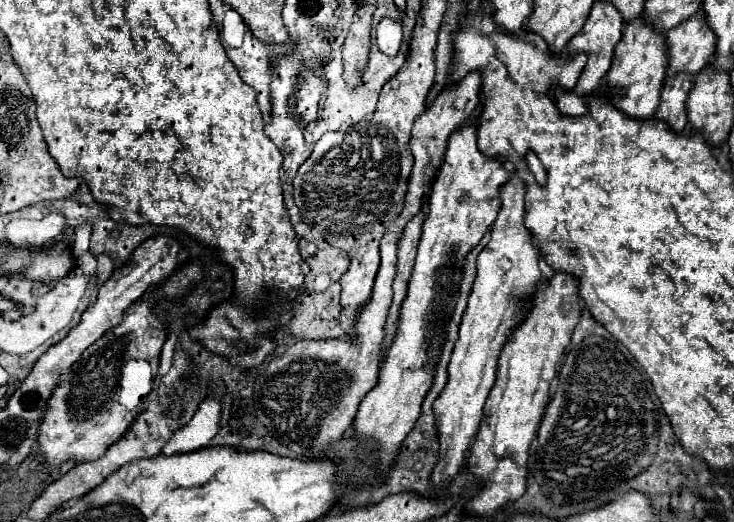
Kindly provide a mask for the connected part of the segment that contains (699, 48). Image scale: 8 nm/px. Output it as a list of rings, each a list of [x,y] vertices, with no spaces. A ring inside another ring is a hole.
[[[699,10],[677,28],[665,32],[669,46],[669,70],[667,74],[691,72],[697,74],[703,70],[711,56],[715,54],[717,36],[705,20],[705,12]]]

